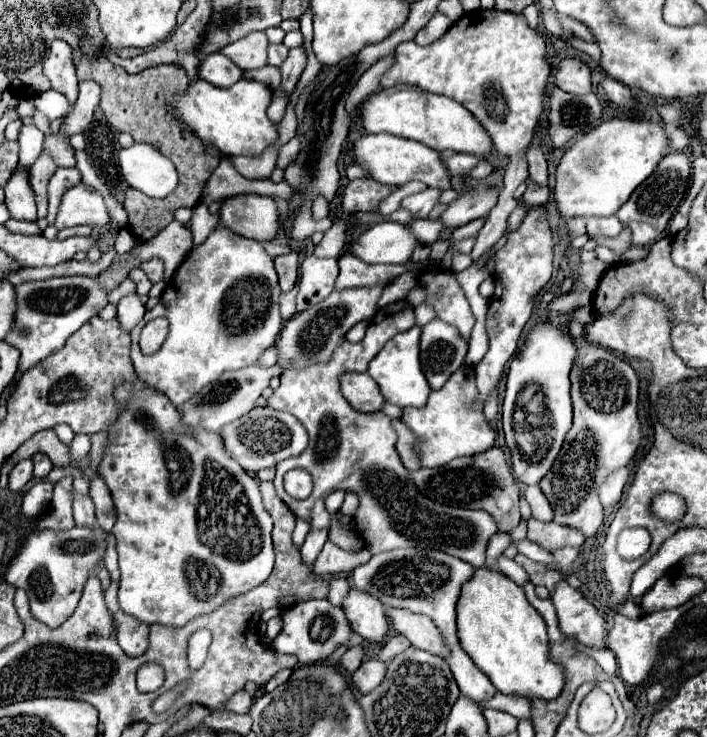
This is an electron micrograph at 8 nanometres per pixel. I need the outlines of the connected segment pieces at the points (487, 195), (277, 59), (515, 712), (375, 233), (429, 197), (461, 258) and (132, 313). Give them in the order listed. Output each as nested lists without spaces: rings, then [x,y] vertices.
[[[476,186],[474,192],[464,194],[448,204],[448,208],[440,214],[440,222],[446,228],[456,228],[462,224],[468,224],[470,220],[484,218],[490,214],[490,210],[496,206],[498,190],[488,186]]]
[[[270,44],[268,46],[268,64],[282,66],[282,62],[288,58],[288,48],[284,44]]]
[[[496,694],[490,702],[480,702],[484,708],[498,708],[504,710],[516,718],[526,718],[530,720],[530,702],[524,698],[516,698],[516,696],[506,696],[506,694]]]
[[[384,220],[368,226],[358,238],[354,238],[346,250],[366,264],[404,264],[418,240],[414,234],[398,222]]]
[[[426,188],[424,192],[418,192],[414,196],[408,196],[402,200],[402,208],[408,210],[414,218],[428,218],[430,210],[436,206],[438,202],[438,196],[440,196],[442,190],[432,190],[432,188]]]
[[[454,252],[452,254],[452,270],[460,272],[464,268],[468,268],[472,264],[472,258],[468,254],[460,254],[460,252]]]
[[[136,292],[124,296],[124,298],[118,302],[118,320],[120,320],[120,324],[122,324],[122,328],[124,328],[126,332],[130,332],[130,330],[142,320],[144,312],[146,312],[146,308],[144,308],[144,304],[140,302],[140,296],[138,296]]]

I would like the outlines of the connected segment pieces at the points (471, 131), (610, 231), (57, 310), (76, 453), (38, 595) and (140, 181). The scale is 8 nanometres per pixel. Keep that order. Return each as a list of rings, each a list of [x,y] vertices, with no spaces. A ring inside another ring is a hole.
[[[398,84],[386,90],[380,90],[372,94],[360,112],[360,118],[364,122],[366,132],[378,134],[388,132],[394,136],[418,140],[438,152],[452,150],[452,152],[466,152],[476,156],[488,156],[494,150],[492,138],[488,136],[486,128],[470,114],[462,104],[448,96],[432,94],[426,90],[420,90],[418,86]]]
[[[606,216],[606,218],[588,218],[588,236],[598,238],[598,236],[618,236],[622,230],[622,224],[616,216]]]
[[[64,276],[50,278],[42,282],[24,282],[16,286],[18,290],[18,318],[14,330],[6,336],[6,342],[20,350],[18,372],[40,364],[44,358],[54,354],[64,346],[68,336],[72,336],[84,322],[98,316],[100,310],[108,304],[108,294],[98,278],[92,276]]]
[[[76,436],[72,440],[70,448],[72,448],[72,458],[74,458],[74,464],[72,466],[76,468],[76,462],[82,460],[86,456],[86,452],[90,450],[90,436]]]
[[[100,526],[72,528],[64,532],[34,530],[22,540],[18,554],[6,568],[4,580],[26,590],[30,598],[30,610],[38,620],[46,622],[46,626],[60,626],[78,606],[88,576],[104,564],[108,536],[110,532],[102,530]]]
[[[134,144],[120,152],[126,182],[150,198],[166,198],[178,186],[176,166],[150,144]]]

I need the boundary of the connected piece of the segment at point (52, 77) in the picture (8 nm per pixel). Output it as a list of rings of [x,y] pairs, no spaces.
[[[54,40],[50,56],[44,60],[44,74],[48,76],[52,88],[64,94],[70,106],[74,106],[78,98],[78,80],[74,70],[72,46],[68,46],[64,40]]]

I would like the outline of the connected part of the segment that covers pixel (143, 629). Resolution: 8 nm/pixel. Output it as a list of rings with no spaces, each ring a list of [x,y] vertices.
[[[112,582],[108,586],[106,604],[114,616],[114,626],[118,630],[118,644],[122,646],[122,650],[130,656],[142,656],[148,648],[150,626],[120,610],[120,606],[118,606],[118,582]]]

